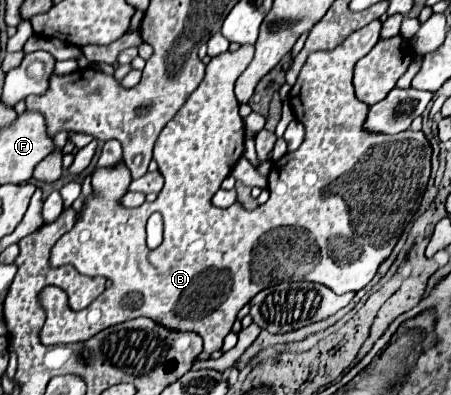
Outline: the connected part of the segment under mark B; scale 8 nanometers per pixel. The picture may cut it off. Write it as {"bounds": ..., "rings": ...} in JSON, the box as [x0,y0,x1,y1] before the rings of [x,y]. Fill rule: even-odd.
{"bounds":[40,20,432,354],"rings":[[[376,20],[350,34],[338,48],[308,56],[290,92],[294,116],[306,128],[304,142],[298,150],[288,152],[282,156],[282,160],[274,162],[268,176],[270,198],[266,204],[258,206],[256,212],[244,209],[238,201],[234,203],[237,203],[237,212],[232,212],[232,206],[222,210],[210,202],[212,194],[216,194],[222,180],[244,154],[244,122],[238,116],[240,104],[234,96],[234,82],[248,68],[254,56],[254,46],[246,44],[236,52],[214,56],[206,66],[202,84],[162,128],[156,140],[154,160],[164,176],[164,188],[156,202],[145,201],[140,208],[120,206],[118,198],[126,194],[126,188],[132,182],[130,172],[124,166],[98,168],[92,174],[94,194],[86,198],[82,218],[76,222],[76,226],[52,248],[50,264],[72,264],[80,274],[104,276],[108,286],[88,308],[80,312],[68,308],[68,298],[66,294],[60,294],[60,288],[44,288],[40,300],[46,310],[46,322],[40,330],[40,342],[44,346],[84,342],[110,326],[144,316],[176,332],[200,334],[204,340],[204,350],[212,354],[222,348],[222,342],[232,330],[240,308],[248,304],[252,296],[272,284],[310,280],[332,288],[336,294],[358,292],[364,288],[374,278],[378,266],[390,256],[404,226],[418,210],[430,178],[432,154],[432,148],[422,132],[406,130],[386,136],[368,134],[362,130],[368,106],[362,104],[354,94],[352,72],[354,64],[378,42],[378,34],[380,22]],[[154,212],[160,212],[164,218],[164,242],[156,250],[150,250],[146,246],[146,220]]]}

